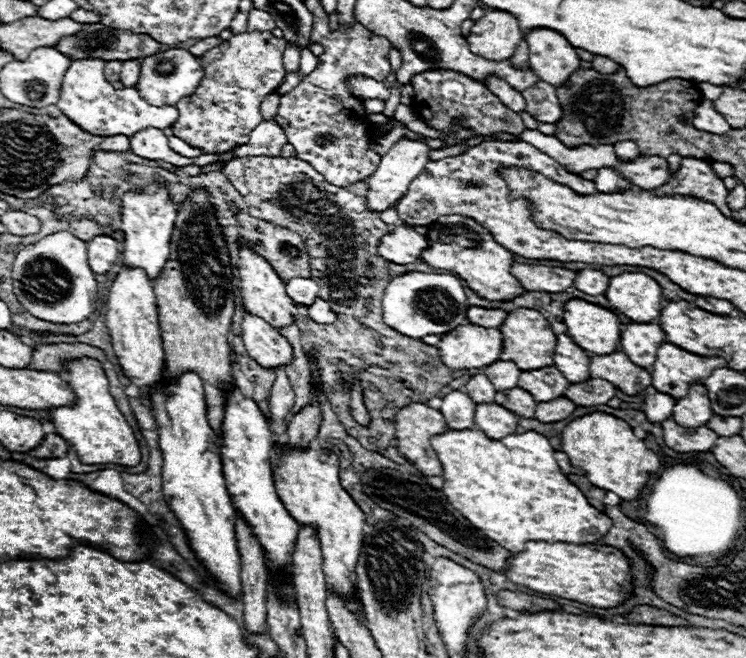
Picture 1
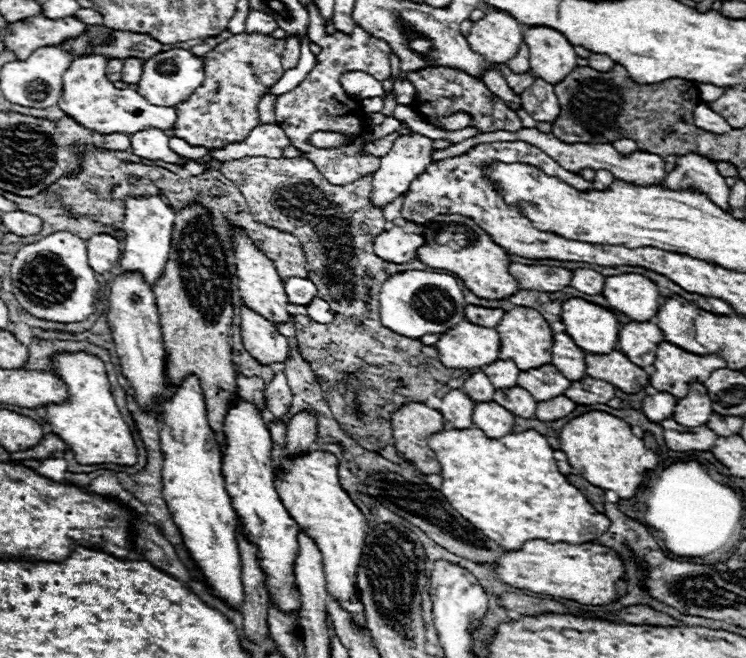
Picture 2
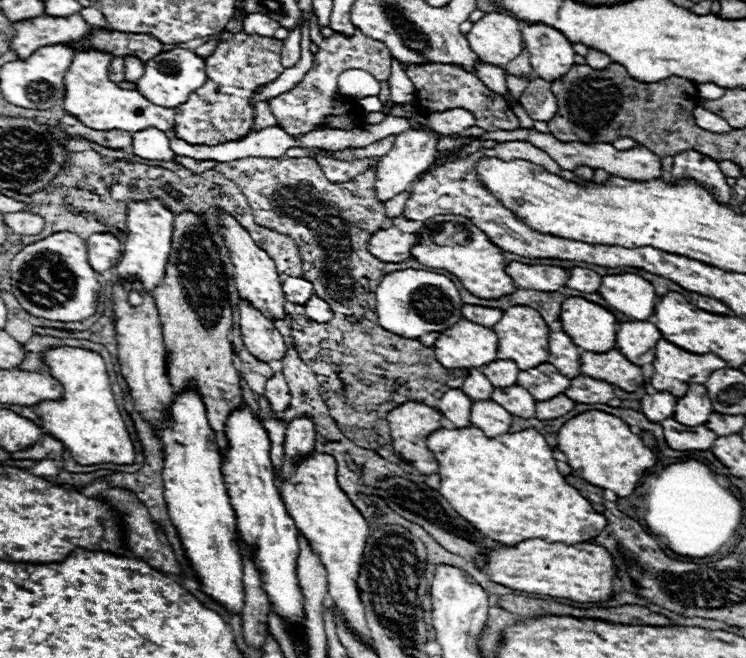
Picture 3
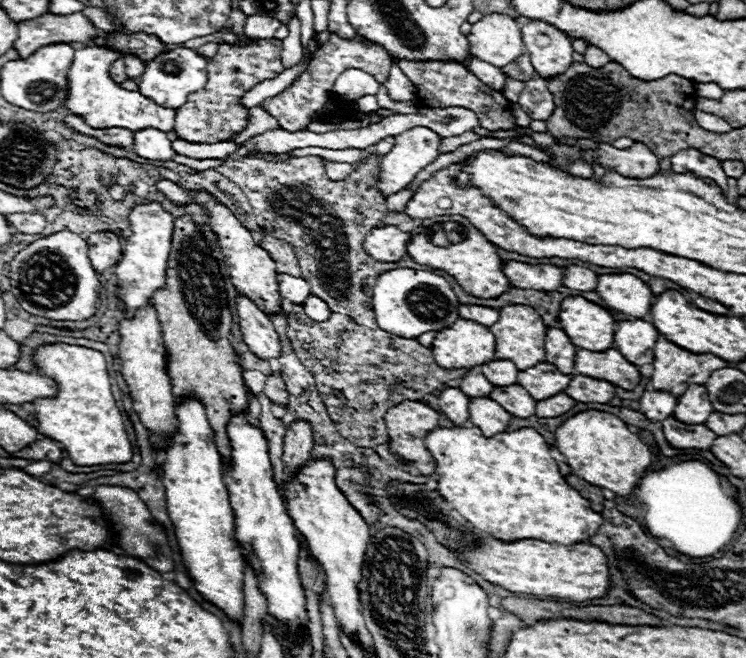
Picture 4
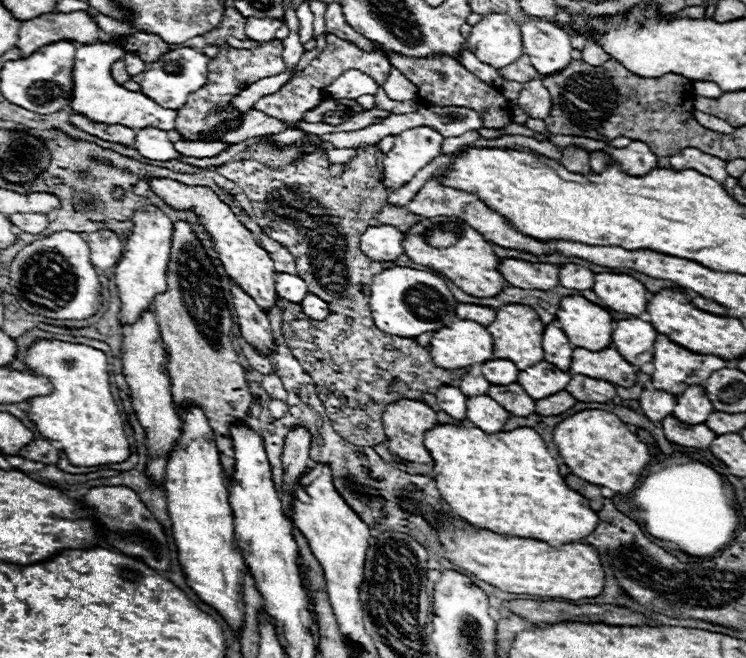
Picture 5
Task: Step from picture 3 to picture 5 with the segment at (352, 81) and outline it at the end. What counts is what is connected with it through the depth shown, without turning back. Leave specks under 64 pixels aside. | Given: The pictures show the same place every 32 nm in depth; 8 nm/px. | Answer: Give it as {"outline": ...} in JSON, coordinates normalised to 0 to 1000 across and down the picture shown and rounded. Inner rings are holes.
{"outline":[[[464,106],[458,116],[453,116],[442,128],[442,149],[466,149],[477,152],[488,143],[504,143],[507,128],[488,109],[483,106]]]}

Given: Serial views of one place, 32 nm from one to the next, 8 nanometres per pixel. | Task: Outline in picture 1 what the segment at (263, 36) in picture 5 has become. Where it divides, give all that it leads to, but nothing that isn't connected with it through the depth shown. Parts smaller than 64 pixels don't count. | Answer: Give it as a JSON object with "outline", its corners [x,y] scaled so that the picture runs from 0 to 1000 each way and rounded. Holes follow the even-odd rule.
{"outline":[[[343,12],[335,15],[335,24],[332,24],[332,49],[340,49],[340,46],[362,49],[367,43],[370,43],[370,33],[367,33],[367,27],[359,18],[351,18],[351,15],[343,15]]]}

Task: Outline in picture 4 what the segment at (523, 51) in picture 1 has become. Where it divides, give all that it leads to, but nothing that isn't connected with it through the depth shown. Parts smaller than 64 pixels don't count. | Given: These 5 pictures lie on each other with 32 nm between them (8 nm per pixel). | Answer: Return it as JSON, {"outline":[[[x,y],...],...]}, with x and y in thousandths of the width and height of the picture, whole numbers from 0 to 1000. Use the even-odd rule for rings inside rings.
{"outline":[[[700,82],[694,91],[684,94],[678,103],[673,103],[678,116],[686,116],[686,119],[694,119],[694,122],[713,122],[718,119],[721,112],[716,109],[710,91],[708,91],[708,82]]]}

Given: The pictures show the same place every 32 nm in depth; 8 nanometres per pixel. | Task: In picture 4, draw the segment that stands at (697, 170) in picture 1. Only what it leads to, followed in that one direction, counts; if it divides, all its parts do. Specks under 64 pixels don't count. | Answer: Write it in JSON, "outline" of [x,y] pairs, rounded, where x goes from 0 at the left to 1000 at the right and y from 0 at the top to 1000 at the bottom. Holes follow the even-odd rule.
{"outline":[[[920,228],[901,237],[901,261],[930,261],[930,267],[941,267],[944,274],[954,274],[968,286],[968,295],[976,301],[979,283],[973,280],[976,267],[965,255],[965,246],[954,237],[946,237],[936,228]]]}

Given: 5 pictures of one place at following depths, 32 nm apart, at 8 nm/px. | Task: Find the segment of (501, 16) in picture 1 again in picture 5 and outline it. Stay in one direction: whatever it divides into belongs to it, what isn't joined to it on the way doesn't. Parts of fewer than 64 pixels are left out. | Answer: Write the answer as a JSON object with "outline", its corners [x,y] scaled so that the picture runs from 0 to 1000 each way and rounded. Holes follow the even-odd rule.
{"outline":[[[654,21],[633,40],[627,73],[662,103],[676,103],[702,82],[697,40],[678,21]]]}

